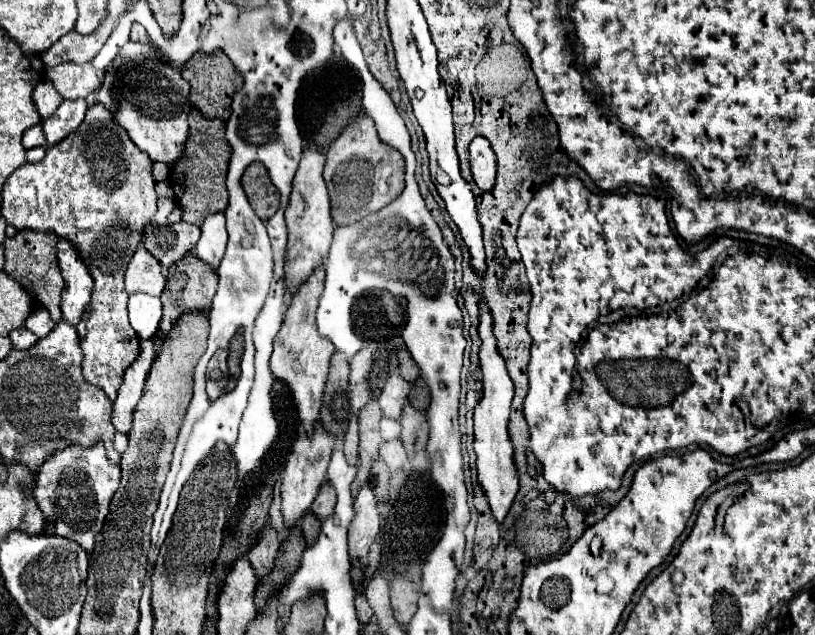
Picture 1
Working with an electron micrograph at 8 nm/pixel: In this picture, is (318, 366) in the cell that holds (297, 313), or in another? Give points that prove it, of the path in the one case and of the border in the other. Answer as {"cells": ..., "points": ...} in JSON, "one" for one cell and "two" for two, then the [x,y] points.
{"cells":"one","points":[[300,343]]}

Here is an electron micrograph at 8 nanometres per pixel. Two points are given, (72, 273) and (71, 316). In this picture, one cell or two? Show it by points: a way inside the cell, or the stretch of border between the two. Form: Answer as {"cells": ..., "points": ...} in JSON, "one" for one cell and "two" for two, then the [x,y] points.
{"cells":"one","points":[[74,309]]}

